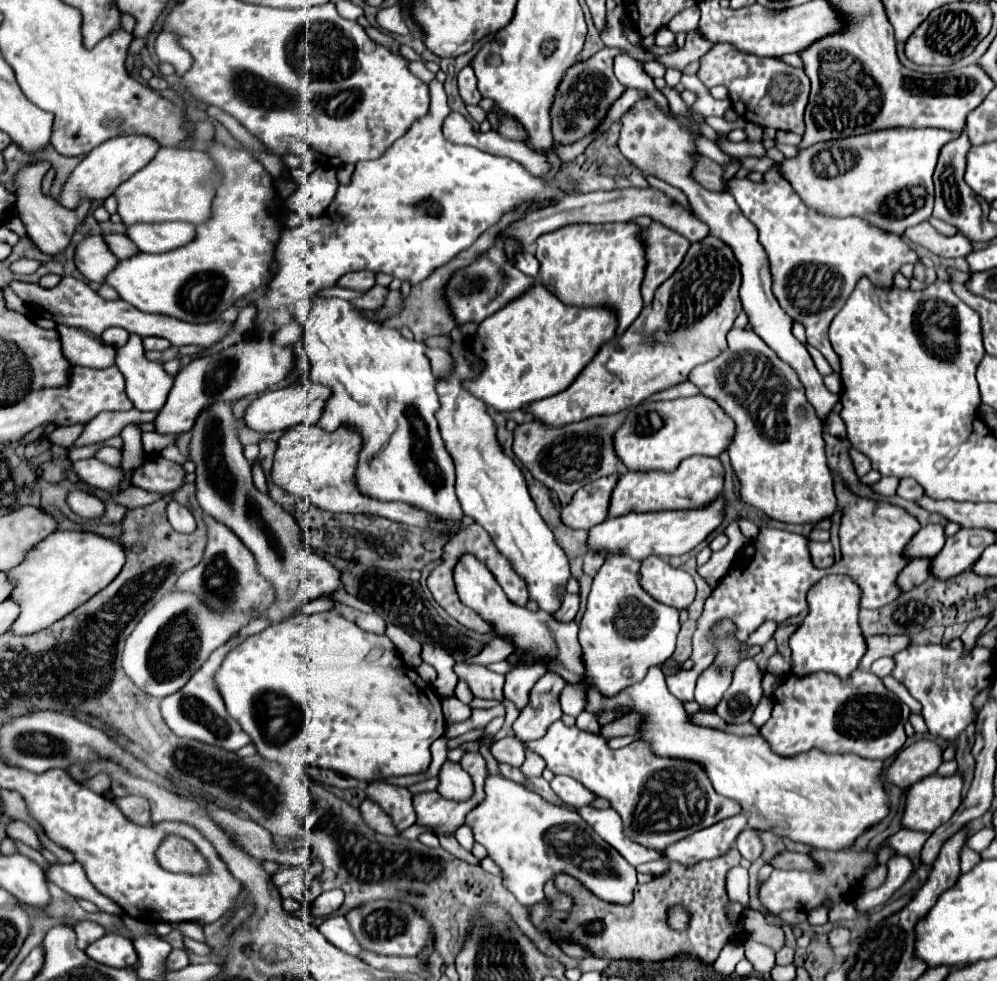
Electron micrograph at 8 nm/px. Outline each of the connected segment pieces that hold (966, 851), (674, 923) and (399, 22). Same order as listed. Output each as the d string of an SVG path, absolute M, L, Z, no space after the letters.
M964 846L962 852L960 852L960 866L962 866L962 872L972 870L972 866L976 866L978 862L980 862L980 854Z
M674 906L670 910L670 918L668 918L668 924L676 930L682 930L684 926L688 926L688 912L682 908L682 906Z
M396 4L396 6L392 6L392 8L382 8L382 10L378 12L378 24L380 24L384 30L392 32L392 34L400 34L400 36L410 34L408 26L406 26L404 20L402 20L400 4Z

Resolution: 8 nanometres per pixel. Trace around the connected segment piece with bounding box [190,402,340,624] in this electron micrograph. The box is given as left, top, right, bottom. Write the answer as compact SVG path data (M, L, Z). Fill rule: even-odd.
M214 402L198 414L192 426L190 460L196 464L196 498L202 510L224 522L252 550L260 574L272 582L278 600L268 608L266 616L274 624L286 620L308 600L340 588L340 572L306 546L298 522L268 494L254 488L250 462L244 458L238 440L238 420L228 402Z

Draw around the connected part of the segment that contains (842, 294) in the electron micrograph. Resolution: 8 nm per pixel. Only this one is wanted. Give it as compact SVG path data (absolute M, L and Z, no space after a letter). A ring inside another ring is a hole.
M778 166L764 172L762 182L732 178L728 182L728 192L736 198L742 214L758 228L758 240L768 252L774 276L772 290L780 306L792 320L804 324L808 344L822 352L834 372L840 372L838 354L828 340L832 318L842 310L862 276L868 276L876 288L890 290L894 286L894 274L904 264L918 262L916 252L900 236L878 230L862 218L826 218L810 210L790 182L782 178Z

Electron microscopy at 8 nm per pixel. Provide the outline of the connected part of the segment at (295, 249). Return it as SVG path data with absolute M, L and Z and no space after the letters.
M432 80L430 82L430 112L424 116L424 118L418 118L410 130L398 138L380 158L376 160L362 160L356 164L356 170L352 174L352 180L348 186L340 186L338 192L336 192L336 198L332 200L328 212L320 218L310 218L306 220L300 228L284 228L282 230L282 236L276 244L276 264L278 264L278 274L274 276L274 280L268 284L268 294L264 298L260 298L256 302L256 308L258 310L264 310L264 308L280 308L280 306L290 306L294 304L296 300L304 298L304 296L312 296L316 294L318 290L322 288L328 288L328 286L334 286L336 280L346 274L346 272L354 272L354 270L372 270L372 272L386 272L390 276L396 276L400 280L410 280L410 284L418 284L422 282L432 270L436 270L438 266L446 264L450 258L454 258L460 250L468 248L484 230L488 230L490 226L498 224L500 218L520 206L546 206L550 202L558 202L566 192L556 184L556 182L550 182L550 180L544 180L544 178L538 178L538 176L532 176L522 164L514 162L514 160L508 160L504 156L494 156L494 154L488 154L488 152L482 152L478 148L472 148L472 146L458 146L458 144L452 144L448 142L444 136L442 136L442 116L448 116L450 114L450 108L446 104L446 92L444 92L444 86L438 82L438 80Z

